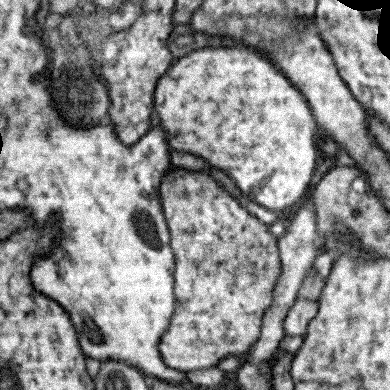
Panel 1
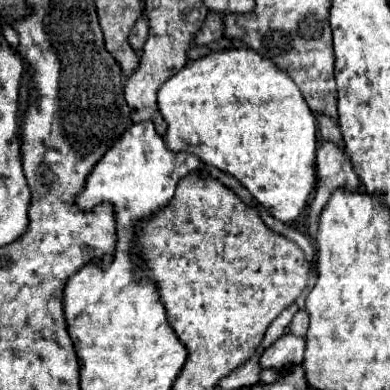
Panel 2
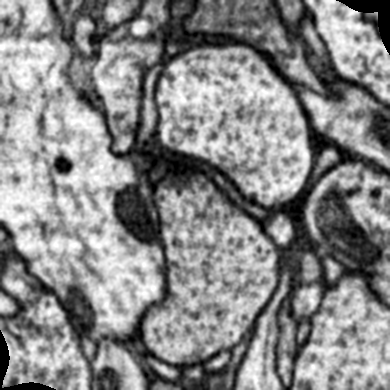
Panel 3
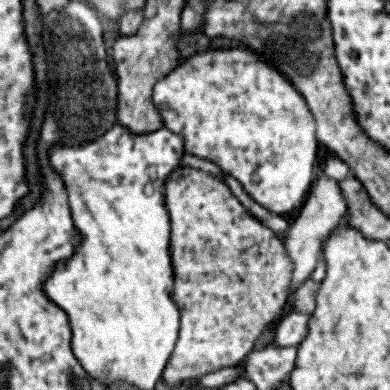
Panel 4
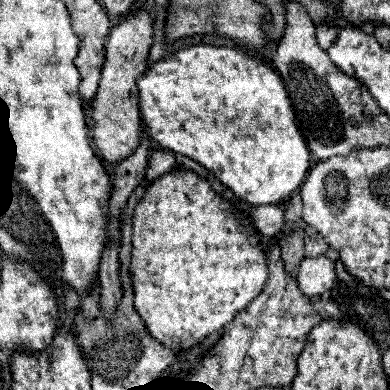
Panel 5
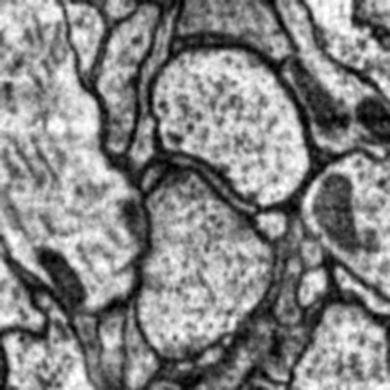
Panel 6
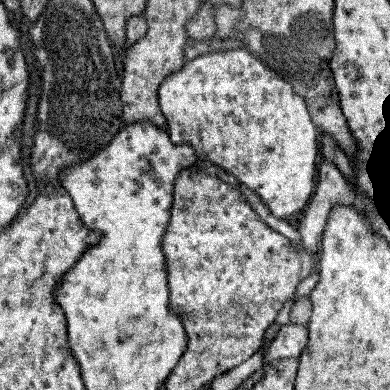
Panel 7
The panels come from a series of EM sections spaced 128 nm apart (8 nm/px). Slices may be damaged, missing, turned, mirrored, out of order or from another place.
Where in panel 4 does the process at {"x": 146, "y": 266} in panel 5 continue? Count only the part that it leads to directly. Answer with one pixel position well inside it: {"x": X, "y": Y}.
{"x": 231, "y": 281}

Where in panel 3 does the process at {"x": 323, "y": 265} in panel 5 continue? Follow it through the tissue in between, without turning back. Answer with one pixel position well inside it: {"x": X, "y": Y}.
{"x": 308, "y": 296}

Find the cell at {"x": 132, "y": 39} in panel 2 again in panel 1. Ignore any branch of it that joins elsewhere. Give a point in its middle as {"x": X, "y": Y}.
{"x": 124, "y": 17}

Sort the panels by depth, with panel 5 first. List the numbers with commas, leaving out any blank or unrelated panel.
5, 6, 3, 1, 4, 7, 2

